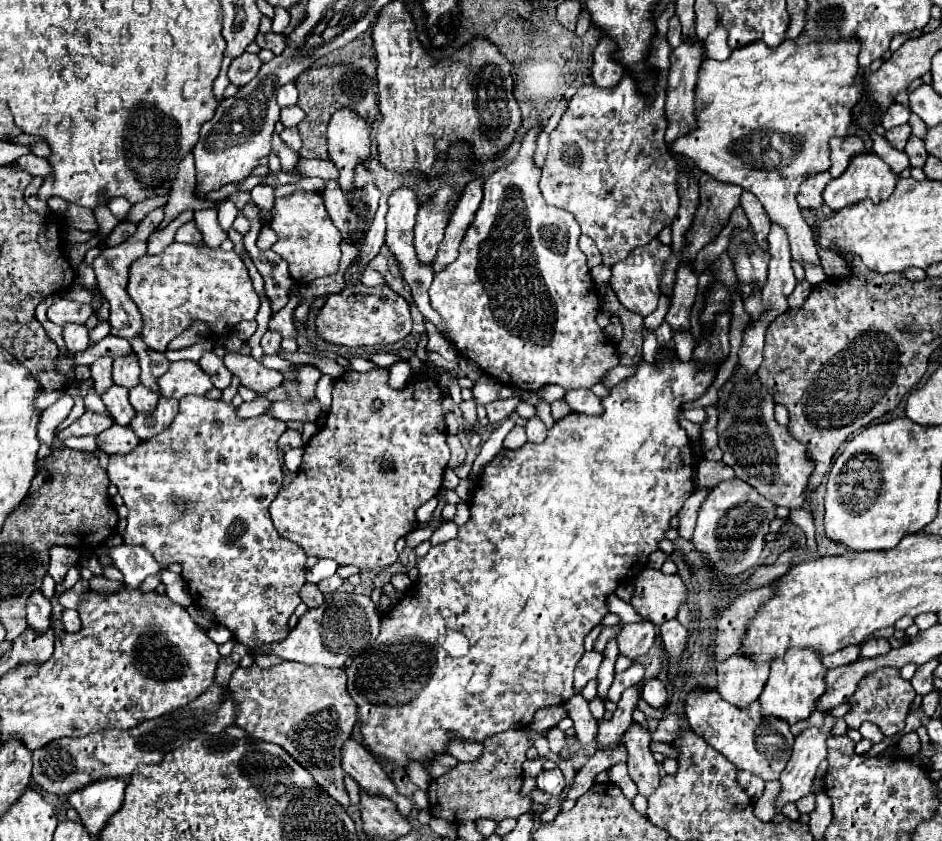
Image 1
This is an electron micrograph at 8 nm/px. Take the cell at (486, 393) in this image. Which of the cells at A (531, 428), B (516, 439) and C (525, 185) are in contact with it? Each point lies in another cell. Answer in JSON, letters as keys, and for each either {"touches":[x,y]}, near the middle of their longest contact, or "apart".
{"A":"apart","B":"apart","C":{"touches":[494,378]}}

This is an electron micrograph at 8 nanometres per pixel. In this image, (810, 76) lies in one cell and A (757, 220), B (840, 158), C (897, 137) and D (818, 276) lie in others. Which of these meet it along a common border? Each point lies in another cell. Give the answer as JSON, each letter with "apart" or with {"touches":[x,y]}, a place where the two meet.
{"A":{"touches":[760,202]},"B":{"touches":[828,146]},"C":"apart","D":{"touches":[810,263]}}

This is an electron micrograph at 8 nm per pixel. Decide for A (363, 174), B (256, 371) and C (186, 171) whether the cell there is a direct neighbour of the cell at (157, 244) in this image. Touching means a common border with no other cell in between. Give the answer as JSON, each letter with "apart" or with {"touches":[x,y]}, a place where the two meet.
{"A":"apart","B":"apart","C":{"touches":[175,218]}}

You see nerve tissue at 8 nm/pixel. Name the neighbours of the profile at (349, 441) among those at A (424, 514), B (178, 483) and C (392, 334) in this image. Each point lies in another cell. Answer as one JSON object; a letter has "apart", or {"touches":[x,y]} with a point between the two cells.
{"A":{"touches":[420,506]},"B":{"touches":[278,531]},"C":"apart"}

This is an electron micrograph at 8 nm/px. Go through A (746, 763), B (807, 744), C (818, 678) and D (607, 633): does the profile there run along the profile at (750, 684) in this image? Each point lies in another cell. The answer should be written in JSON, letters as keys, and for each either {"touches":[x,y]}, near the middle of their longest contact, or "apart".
{"A":{"touches":[732,702]},"B":"apart","C":{"touches":[766,679]},"D":"apart"}

